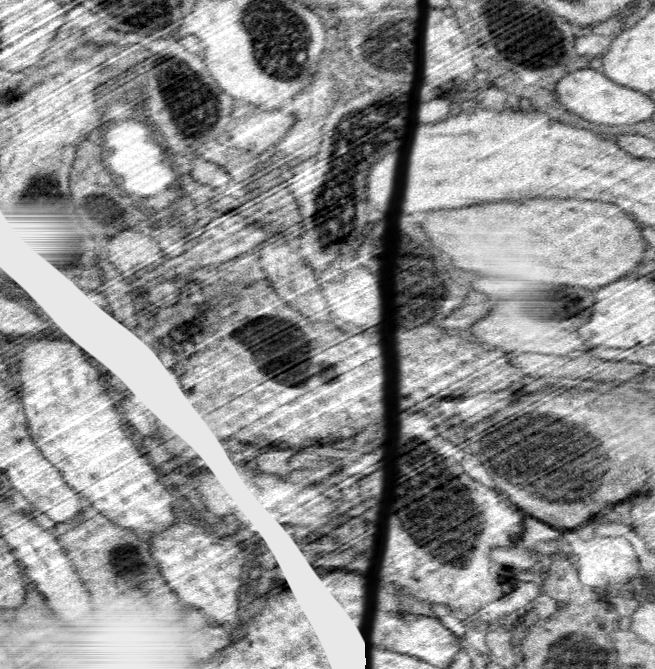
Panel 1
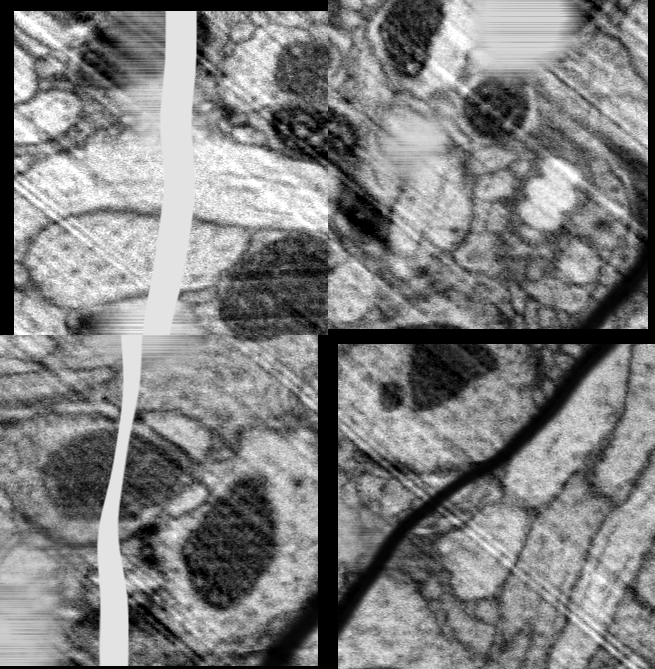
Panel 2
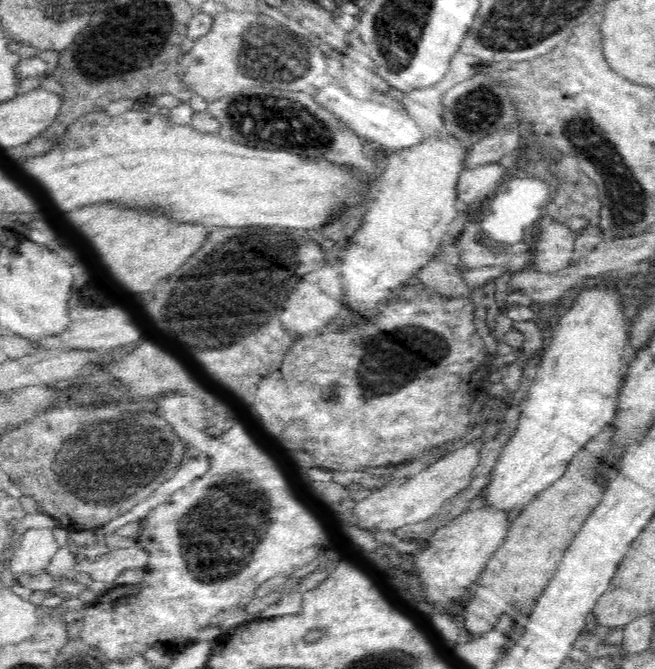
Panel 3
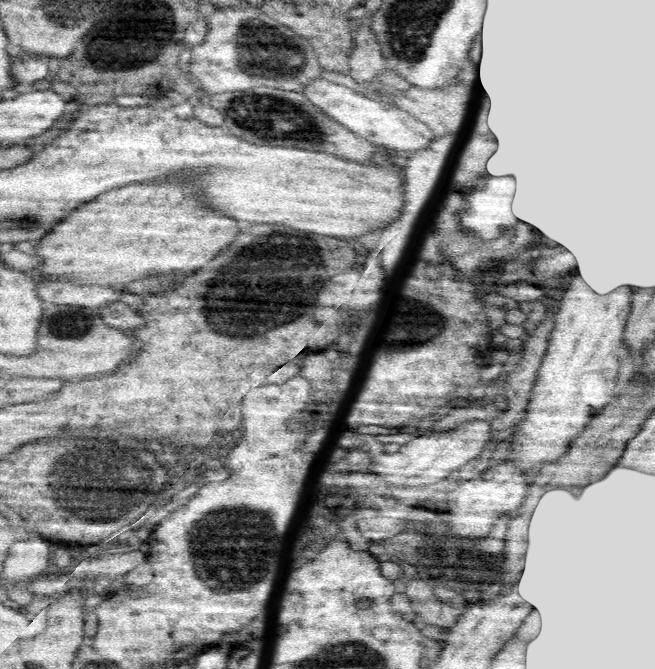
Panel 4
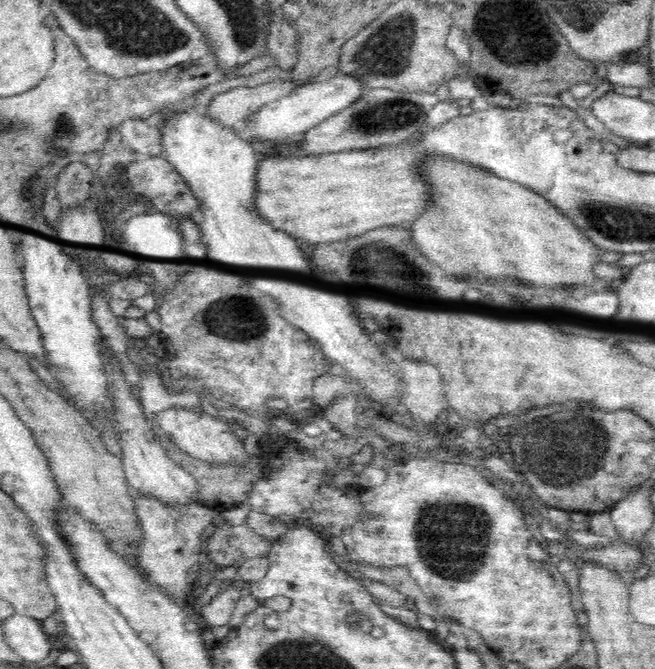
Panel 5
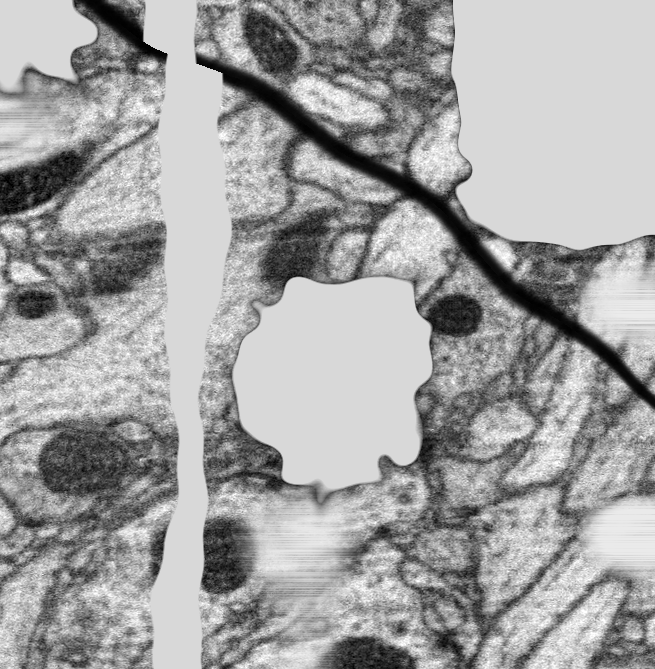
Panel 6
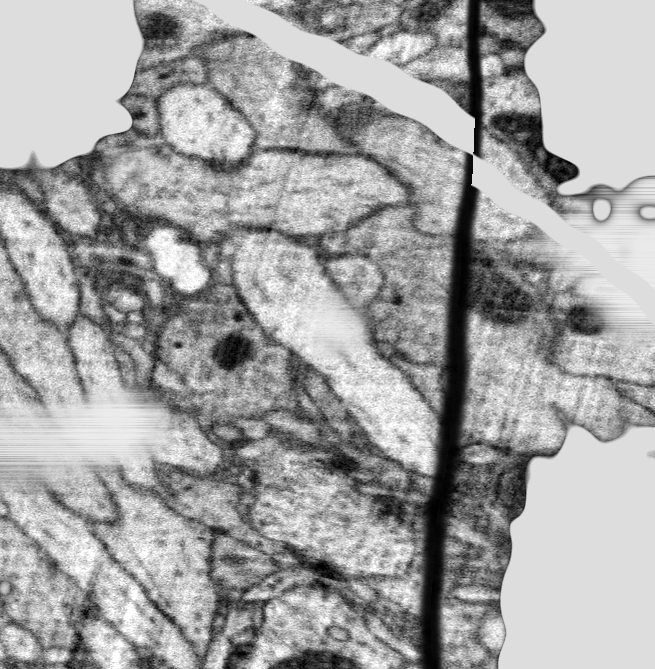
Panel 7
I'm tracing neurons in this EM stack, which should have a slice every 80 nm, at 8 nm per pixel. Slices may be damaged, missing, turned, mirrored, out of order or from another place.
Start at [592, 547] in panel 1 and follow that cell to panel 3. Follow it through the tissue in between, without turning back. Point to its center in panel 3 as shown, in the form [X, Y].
[36, 550]

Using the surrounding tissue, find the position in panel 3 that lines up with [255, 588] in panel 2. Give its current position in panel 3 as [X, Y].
[251, 558]

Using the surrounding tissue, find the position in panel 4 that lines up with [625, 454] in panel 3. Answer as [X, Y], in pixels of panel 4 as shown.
[631, 439]

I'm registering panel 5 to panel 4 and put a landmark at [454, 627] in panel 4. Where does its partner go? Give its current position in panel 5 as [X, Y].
[194, 630]

